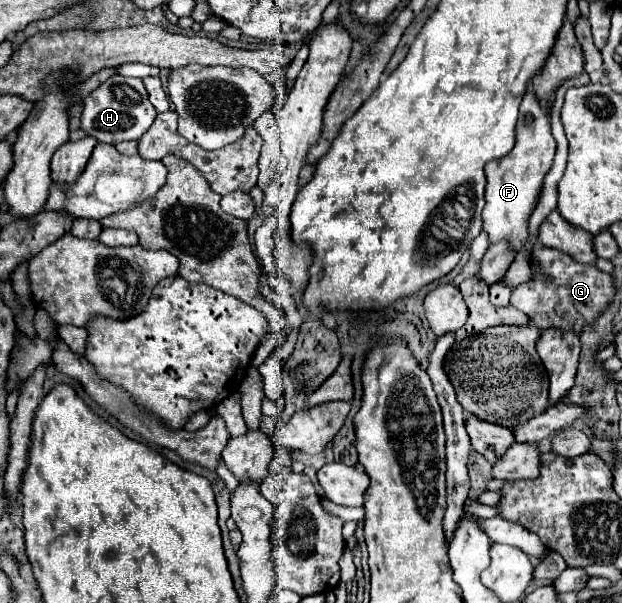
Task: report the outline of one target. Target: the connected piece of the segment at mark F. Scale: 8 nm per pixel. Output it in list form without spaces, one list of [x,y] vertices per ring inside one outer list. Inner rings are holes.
[[[528,88],[524,102],[520,106],[520,118],[516,126],[516,146],[510,154],[500,160],[492,160],[484,166],[486,174],[486,210],[484,210],[484,232],[488,232],[490,242],[508,240],[514,252],[520,252],[528,238],[528,218],[536,208],[540,196],[540,184],[548,174],[554,154],[556,140],[550,132],[550,116],[542,110],[538,98]]]

